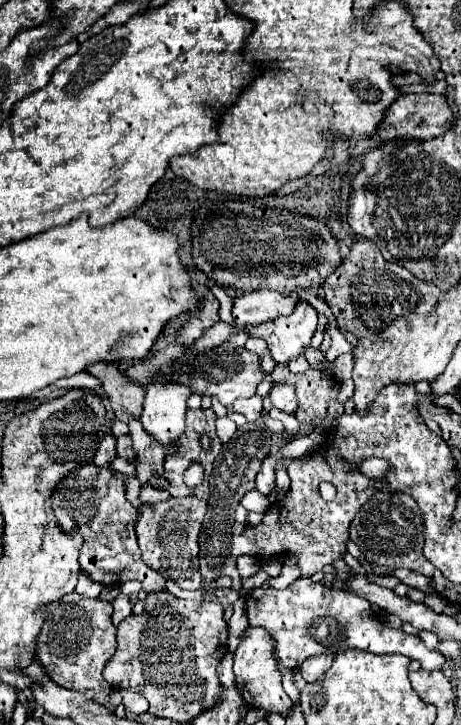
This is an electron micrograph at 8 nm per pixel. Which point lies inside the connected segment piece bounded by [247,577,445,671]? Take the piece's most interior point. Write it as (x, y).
(306, 619)

